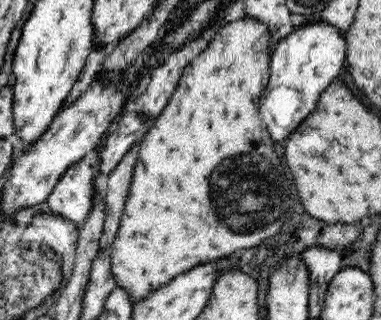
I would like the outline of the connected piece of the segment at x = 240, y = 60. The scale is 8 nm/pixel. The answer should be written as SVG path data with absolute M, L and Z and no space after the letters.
M246 16L237 22L224 25L214 35L213 40L209 41L207 49L200 55L197 55L185 69L181 71L181 77L171 95L169 102L154 120L145 133L143 141L140 141L141 151L139 151L139 161L135 164L135 173L133 173L133 183L131 183L131 193L125 201L125 211L121 217L121 227L119 227L117 237L112 245L111 250L111 271L116 283L116 287L124 289L130 297L132 303L143 301L149 297L152 292L162 288L171 279L213 259L227 258L237 249L249 249L259 243L265 243L269 237L277 235L281 225L285 223L285 213L287 205L285 199L289 197L289 179L285 175L285 169L281 165L281 159L275 155L275 145L269 137L269 130L261 121L257 99L261 99L262 91L268 84L270 74L270 57L272 54L269 45L269 30L265 23Z

